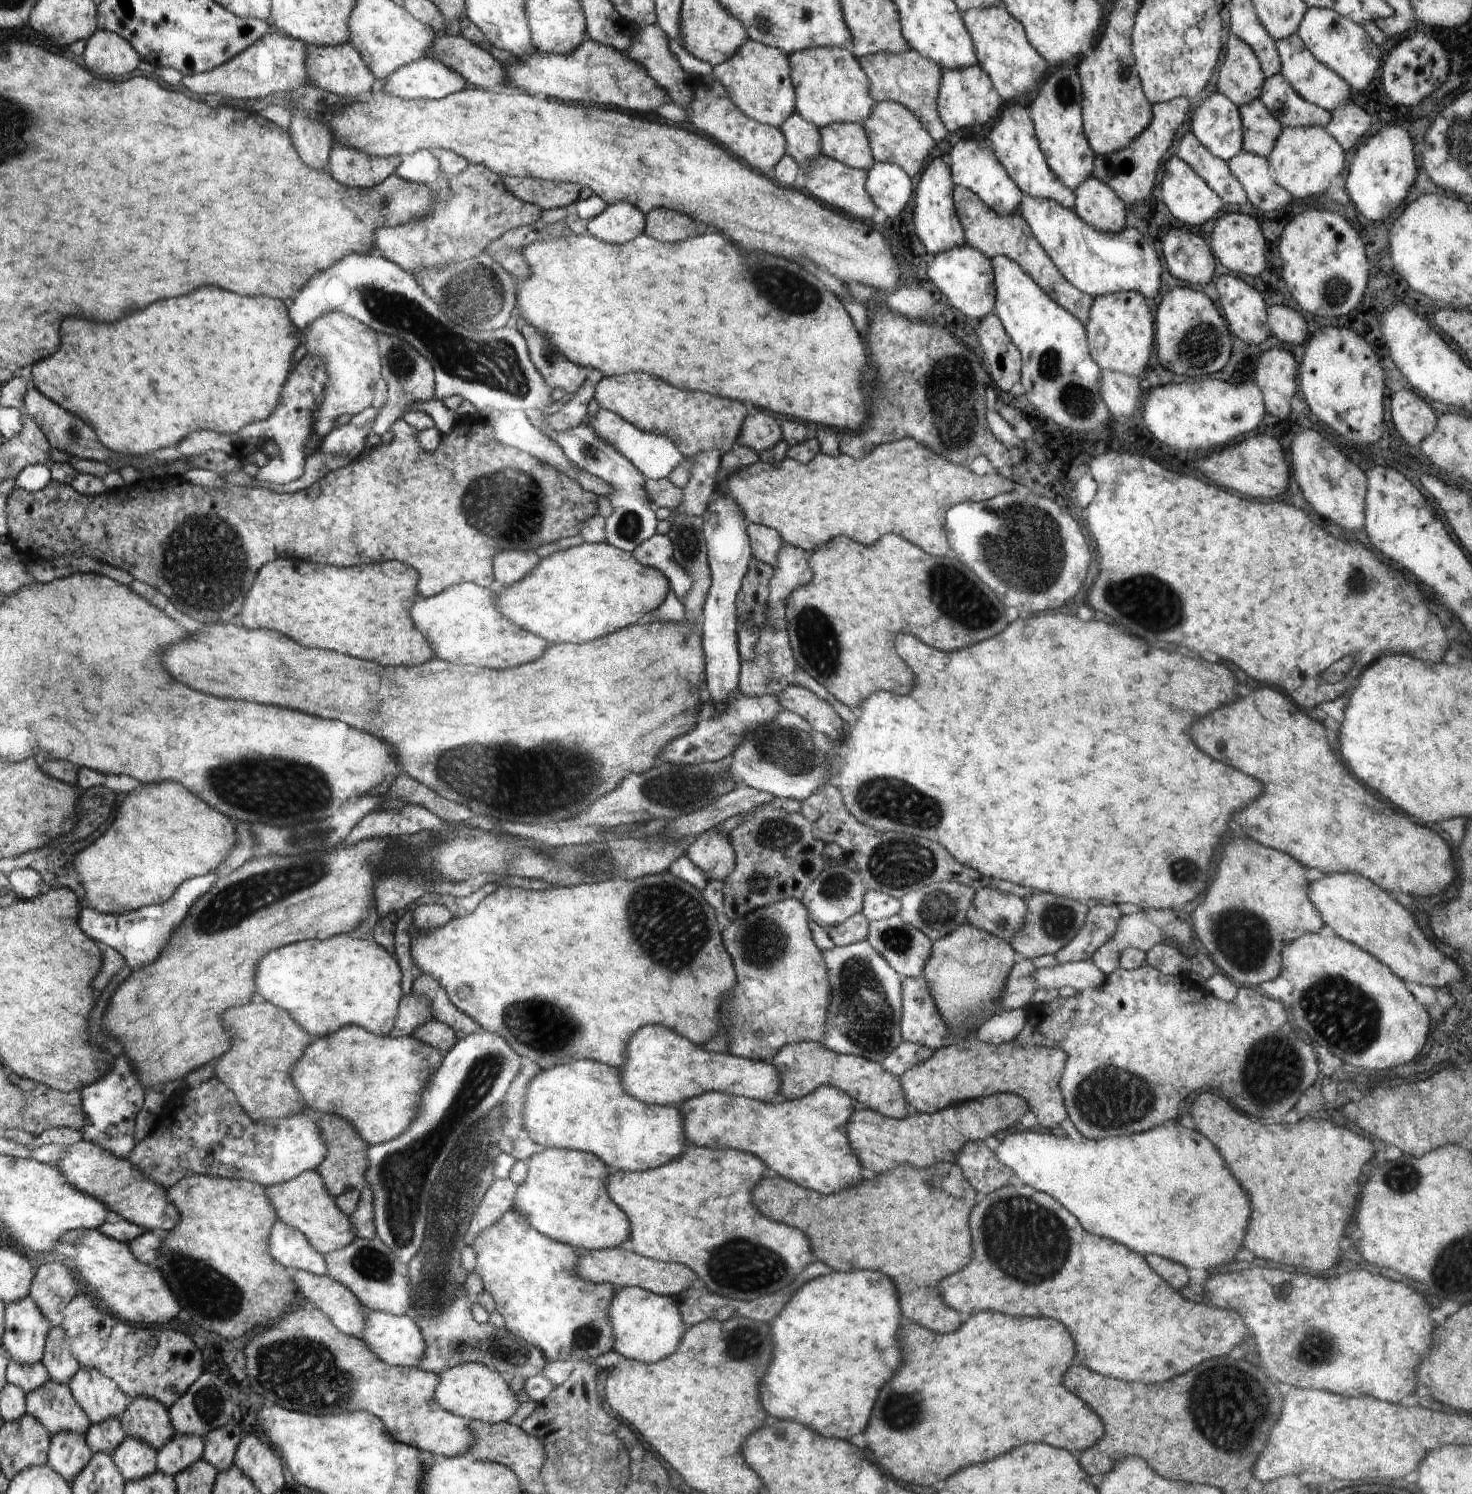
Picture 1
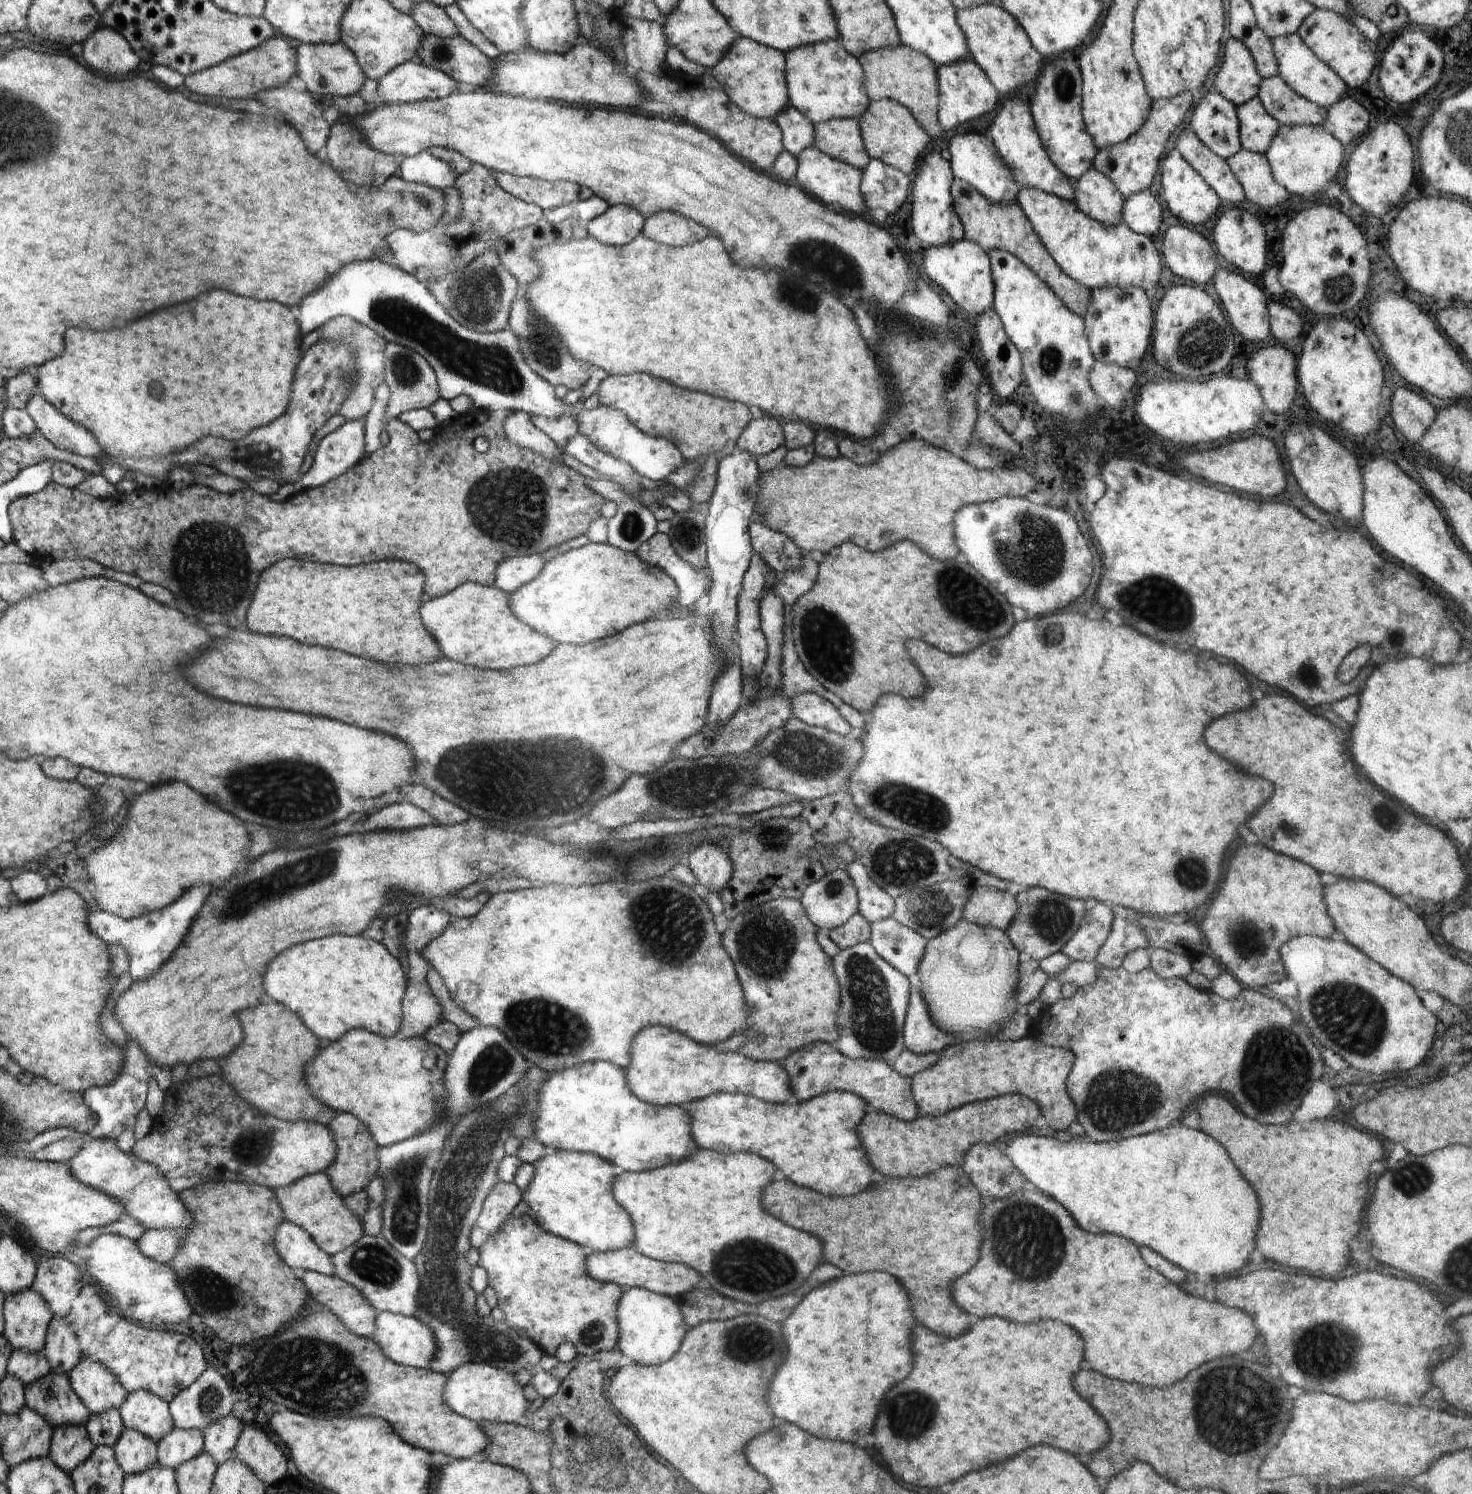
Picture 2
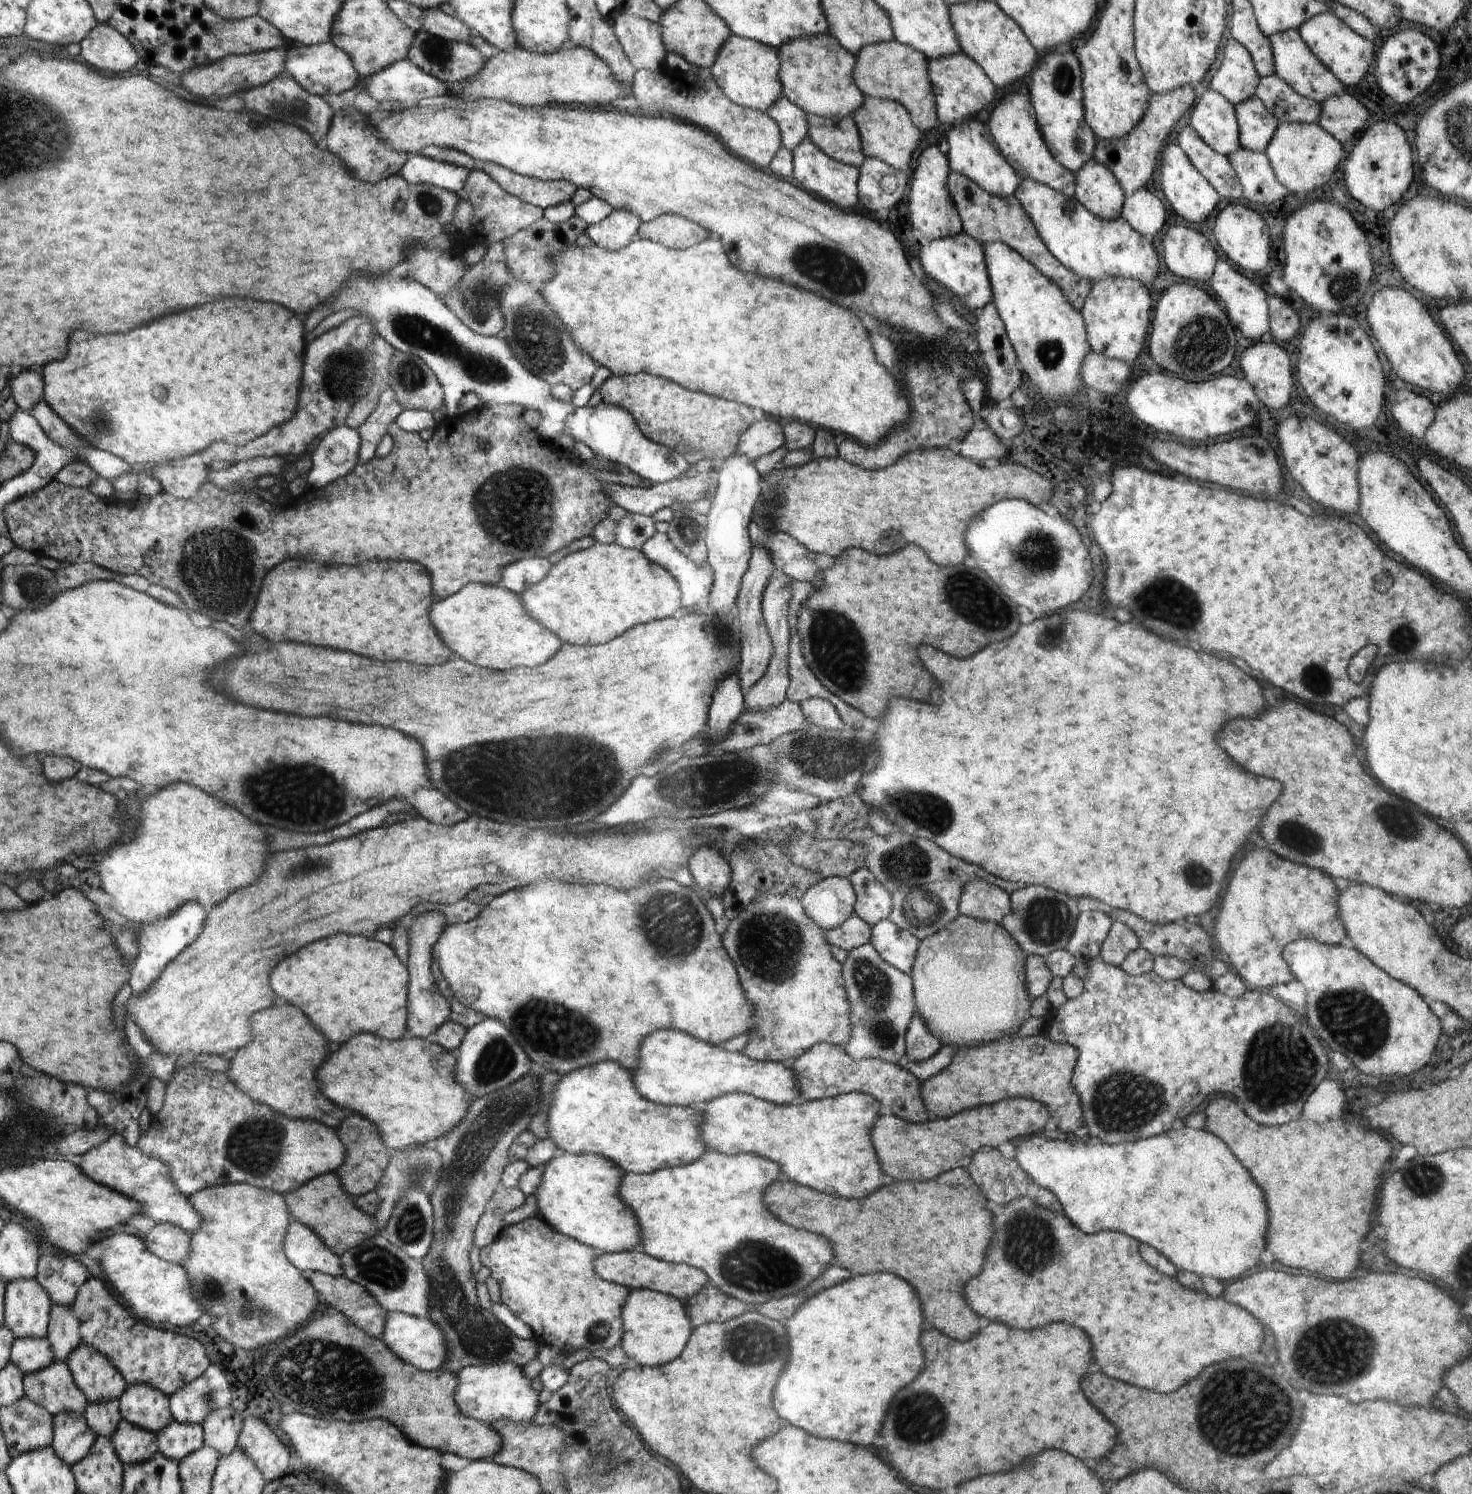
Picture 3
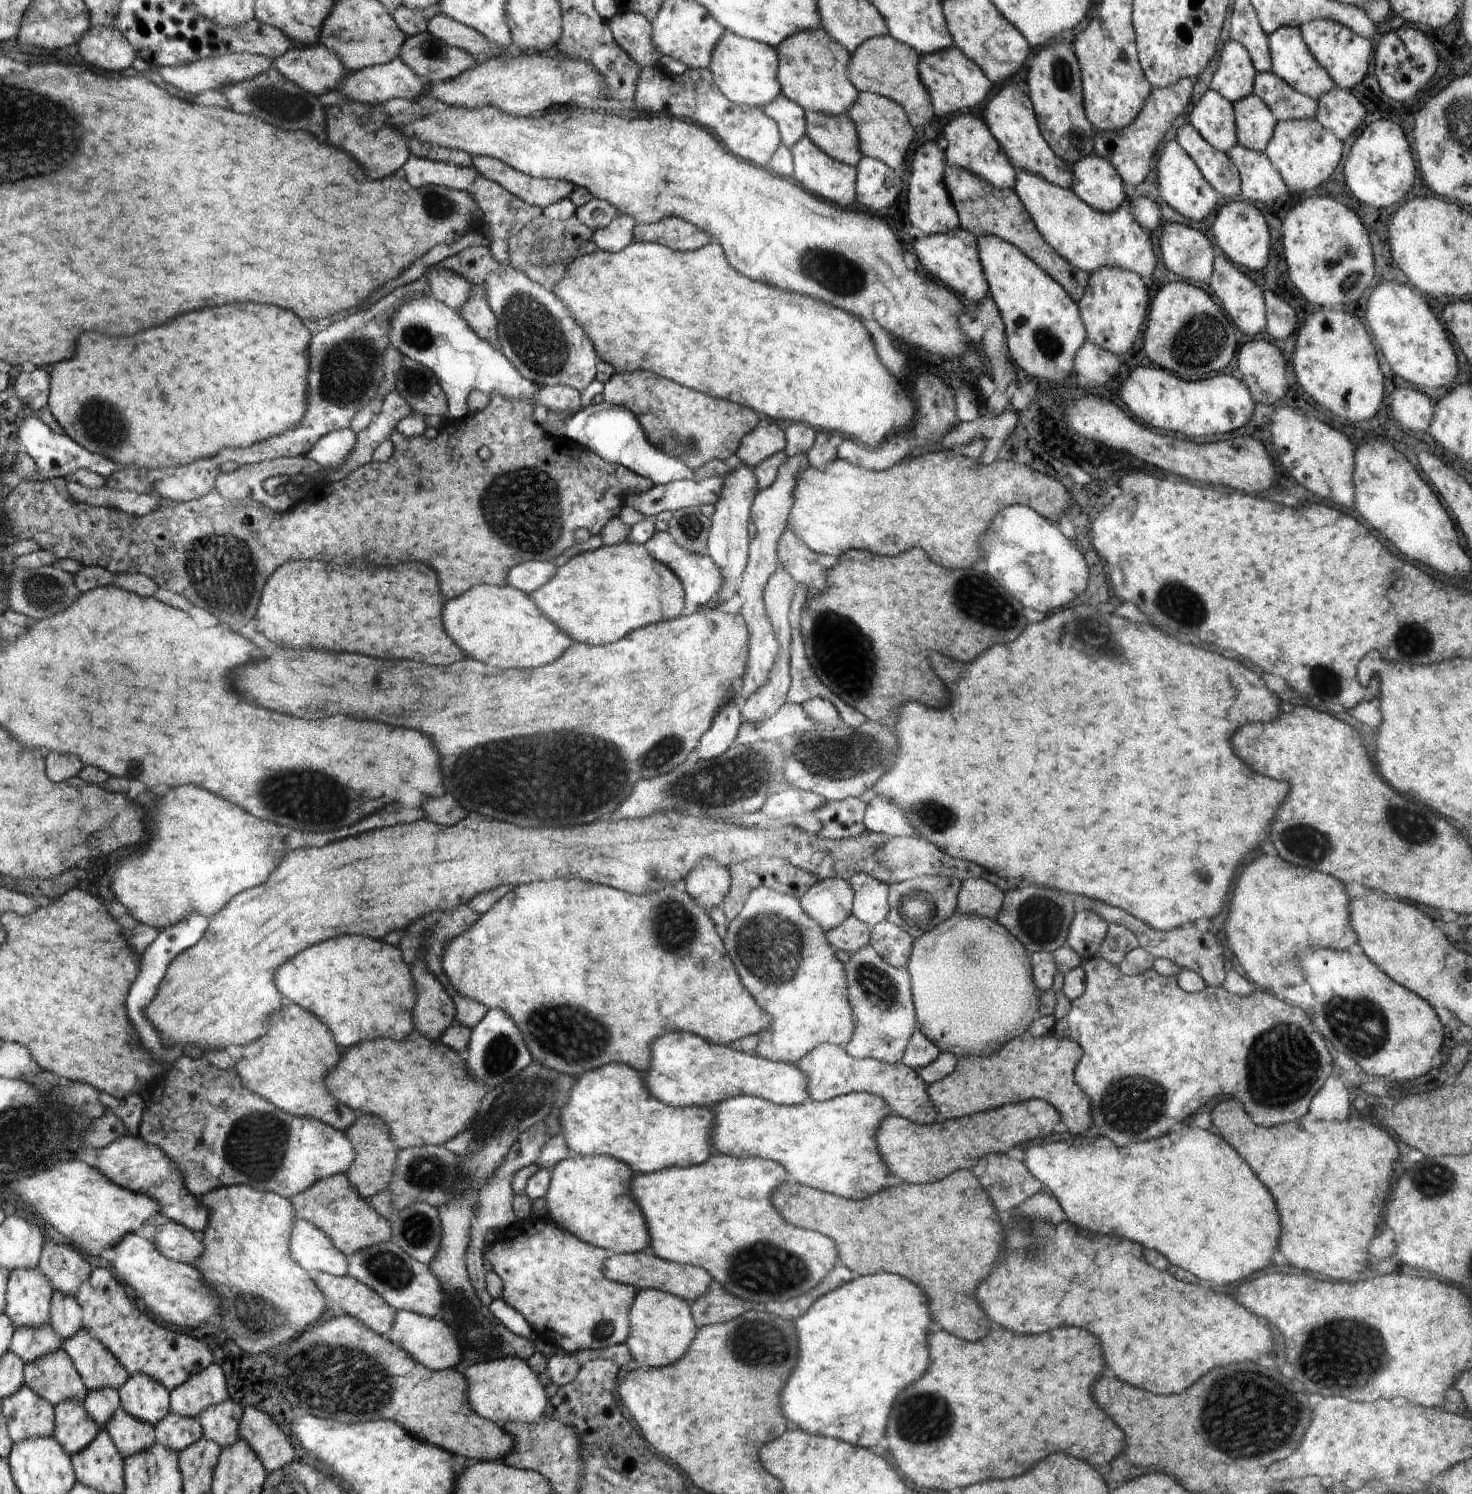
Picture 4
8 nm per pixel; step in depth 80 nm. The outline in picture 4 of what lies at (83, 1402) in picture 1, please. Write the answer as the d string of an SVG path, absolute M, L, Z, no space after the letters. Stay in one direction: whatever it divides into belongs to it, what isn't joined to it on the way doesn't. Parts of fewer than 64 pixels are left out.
M84 1326L73 1337L68 1337L61 1347L73 1360L88 1389L117 1389L129 1379L129 1372L114 1352Z

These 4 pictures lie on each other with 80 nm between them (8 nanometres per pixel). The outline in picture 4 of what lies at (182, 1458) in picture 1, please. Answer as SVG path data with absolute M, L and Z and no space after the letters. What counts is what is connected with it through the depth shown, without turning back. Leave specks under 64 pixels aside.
M169 1411L156 1424L156 1442L174 1449L178 1454L203 1436L203 1428L196 1417L187 1417Z

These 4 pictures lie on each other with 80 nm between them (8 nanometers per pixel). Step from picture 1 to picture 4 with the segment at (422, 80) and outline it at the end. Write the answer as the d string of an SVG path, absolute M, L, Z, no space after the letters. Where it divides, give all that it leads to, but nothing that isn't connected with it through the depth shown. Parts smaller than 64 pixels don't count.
M396 58L388 63L346 73L345 79L341 80L338 92L348 101L378 106L391 98L406 98L406 100L417 101L425 91L426 85L426 82L422 81L421 77L405 61Z

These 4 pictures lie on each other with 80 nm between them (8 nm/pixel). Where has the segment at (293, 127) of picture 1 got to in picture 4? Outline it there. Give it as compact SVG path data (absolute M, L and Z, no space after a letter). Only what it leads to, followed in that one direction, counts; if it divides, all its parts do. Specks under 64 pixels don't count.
M273 66L267 74L226 85L217 91L224 94L224 98L228 100L228 104L234 112L254 114L254 116L258 116L258 118L262 118L274 126L286 124L286 126L310 132L318 140L323 140L326 124L323 104L314 93L306 92L293 81L283 77L282 73L279 73Z

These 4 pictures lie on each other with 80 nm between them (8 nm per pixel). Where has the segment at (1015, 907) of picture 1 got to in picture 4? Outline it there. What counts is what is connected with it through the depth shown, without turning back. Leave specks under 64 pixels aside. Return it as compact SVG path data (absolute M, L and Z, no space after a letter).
M984 879L961 881L957 899L957 913L996 919L1003 903L1004 892Z

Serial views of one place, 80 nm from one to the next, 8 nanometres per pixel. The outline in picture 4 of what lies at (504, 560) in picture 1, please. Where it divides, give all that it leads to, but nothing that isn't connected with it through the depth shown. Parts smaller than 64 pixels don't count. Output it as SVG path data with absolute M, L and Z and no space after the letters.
M554 561L526 562L514 568L510 572L510 586L522 588L522 592L534 592L547 582L550 582L557 574L557 566Z

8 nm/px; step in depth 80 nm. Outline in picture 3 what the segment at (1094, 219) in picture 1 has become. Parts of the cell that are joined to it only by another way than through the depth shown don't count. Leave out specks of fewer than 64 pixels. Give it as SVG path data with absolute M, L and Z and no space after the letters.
M1089 160L1075 174L1076 200L1093 215L1112 221L1123 214L1125 194L1104 164Z

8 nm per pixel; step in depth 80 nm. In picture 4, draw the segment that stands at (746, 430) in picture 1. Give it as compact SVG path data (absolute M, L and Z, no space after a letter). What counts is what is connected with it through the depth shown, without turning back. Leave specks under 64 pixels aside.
M777 424L758 425L741 440L736 454L746 467L754 470L764 459L784 451L786 443L785 432Z

